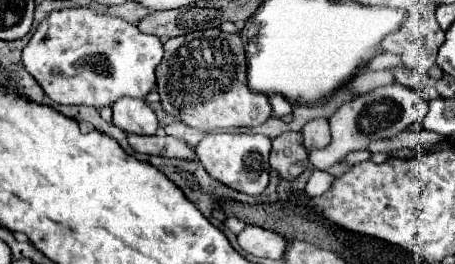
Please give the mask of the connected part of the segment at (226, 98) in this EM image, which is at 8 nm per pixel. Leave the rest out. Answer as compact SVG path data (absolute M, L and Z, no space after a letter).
M209 29L169 39L165 43L165 59L157 67L157 91L161 95L161 107L165 113L205 133L215 133L229 127L257 127L271 117L269 97L247 87L247 61L241 37L223 33L221 29Z

